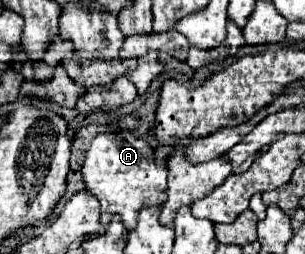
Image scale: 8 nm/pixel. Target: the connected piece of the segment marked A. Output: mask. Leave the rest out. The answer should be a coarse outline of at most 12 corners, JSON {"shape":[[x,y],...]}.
{"shape":[[131,132],[99,134],[83,180],[101,222],[137,226],[167,200],[167,170]]}

